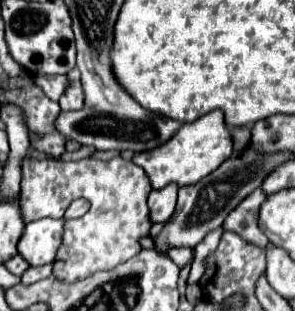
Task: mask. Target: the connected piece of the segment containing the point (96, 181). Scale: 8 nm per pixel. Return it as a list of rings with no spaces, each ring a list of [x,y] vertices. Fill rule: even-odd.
[[[26,156],[22,160],[20,210],[24,222],[34,222],[44,216],[64,218],[66,208],[76,198],[90,202],[90,212],[82,218],[70,218],[64,222],[64,240],[54,260],[54,278],[74,284],[100,270],[112,270],[142,250],[140,238],[148,236],[152,228],[150,210],[146,206],[150,190],[152,186],[144,170],[122,156],[108,162],[98,158],[62,162],[54,158],[38,160]]]

